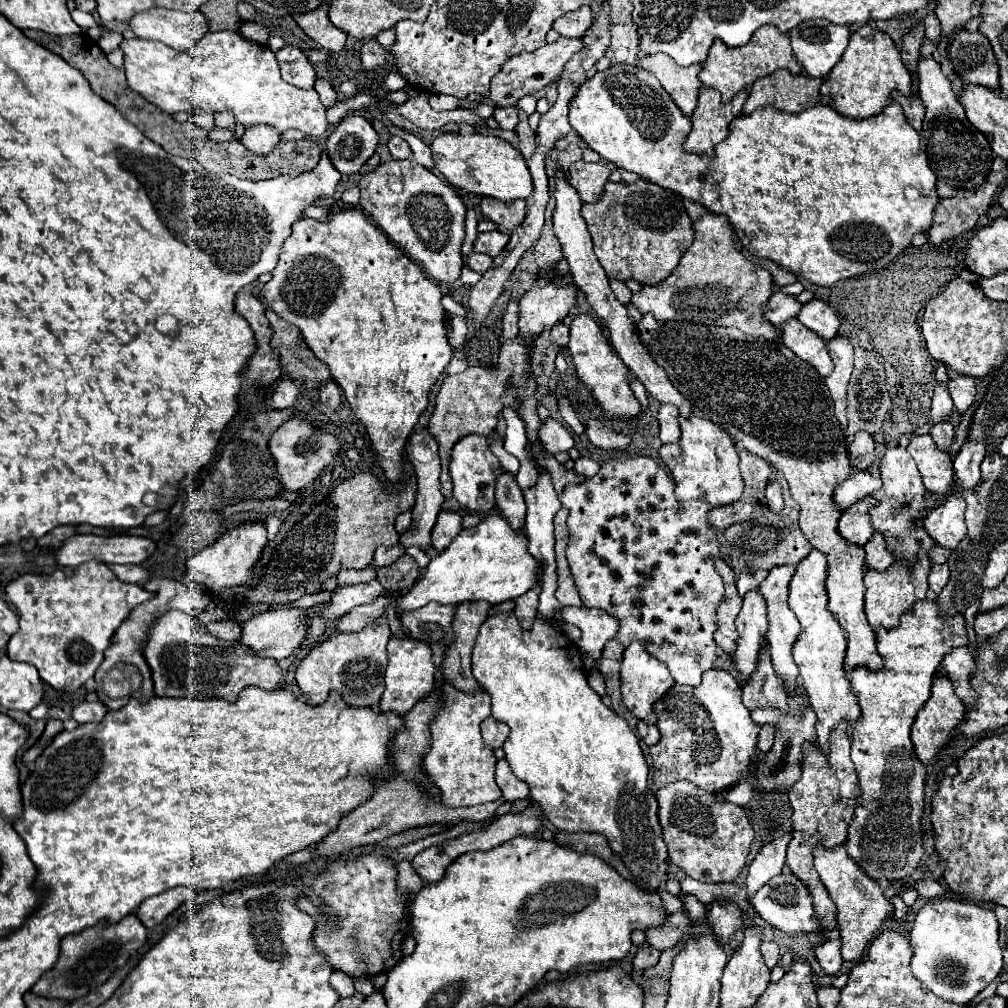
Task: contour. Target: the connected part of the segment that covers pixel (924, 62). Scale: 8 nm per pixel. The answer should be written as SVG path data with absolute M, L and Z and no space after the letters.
M920 58L918 60L918 90L920 98L926 106L926 118L924 128L920 132L924 150L928 154L928 162L932 172L938 178L976 178L984 180L992 166L992 148L984 134L976 130L972 124L968 124L968 118L964 114L962 104L958 102L950 80L942 74L940 64L932 58Z

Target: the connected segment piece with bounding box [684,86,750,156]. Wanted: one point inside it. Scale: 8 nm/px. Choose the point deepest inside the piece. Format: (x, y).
(710, 121)

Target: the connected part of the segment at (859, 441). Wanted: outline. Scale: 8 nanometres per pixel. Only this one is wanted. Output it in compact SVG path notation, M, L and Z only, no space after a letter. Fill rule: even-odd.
M858 432L848 446L848 458L854 468L868 470L868 466L874 462L874 440L868 432Z

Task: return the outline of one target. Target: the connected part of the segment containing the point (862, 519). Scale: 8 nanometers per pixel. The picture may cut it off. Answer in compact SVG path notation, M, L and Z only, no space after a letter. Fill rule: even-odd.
M868 496L842 514L838 530L844 540L864 546L874 536L874 528L872 528L870 516L868 516L868 508L872 508L872 504L876 504L876 500L872 500L872 496Z

